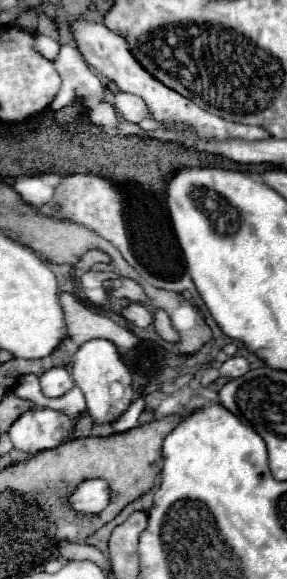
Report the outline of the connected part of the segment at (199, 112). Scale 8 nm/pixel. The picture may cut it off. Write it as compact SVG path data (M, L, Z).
M73 20L73 22L69 22L69 32L73 34L77 50L85 56L87 64L93 66L101 76L105 76L111 82L115 82L119 90L125 90L125 92L141 96L145 100L145 104L149 106L149 116L151 118L165 120L165 122L177 122L179 120L179 122L185 122L195 136L211 136L211 138L217 138L217 140L229 140L229 138L263 140L263 138L269 138L269 134L259 126L245 126L245 124L223 120L223 118L199 108L193 100L187 100L187 98L179 96L175 90L159 84L159 80L155 80L131 56L131 52L127 52L127 42L119 34L111 32L109 28L105 28L103 22L99 22L99 20Z

